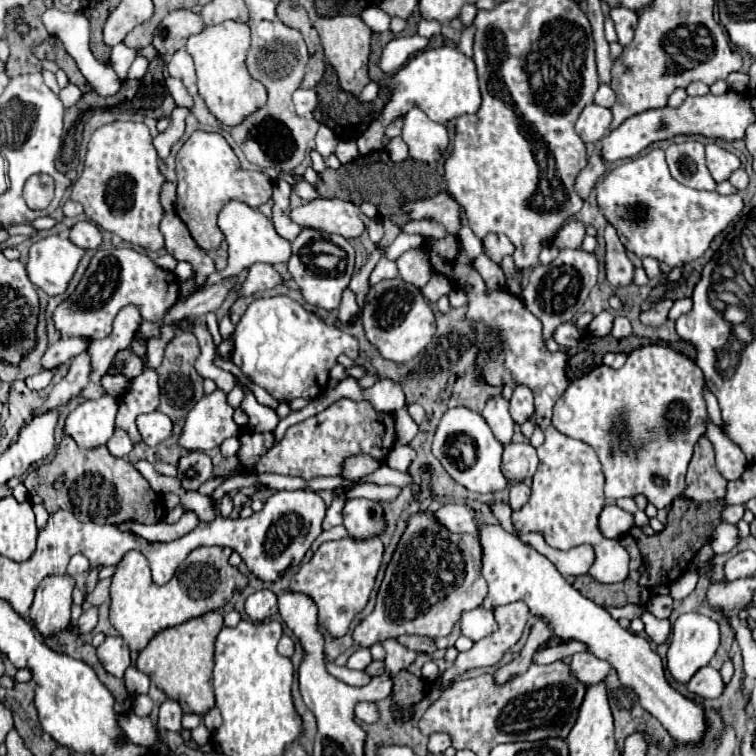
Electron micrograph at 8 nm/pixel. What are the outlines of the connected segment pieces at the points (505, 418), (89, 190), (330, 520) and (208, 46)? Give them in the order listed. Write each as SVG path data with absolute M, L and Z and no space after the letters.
M501 395L489 397L481 415L489 423L495 437L503 445L507 445L511 441L511 435L513 435L513 419L509 415L509 401L505 397L501 397Z
M115 121L103 125L89 141L85 167L71 187L71 199L79 201L85 207L85 215L105 231L119 235L131 245L159 251L163 249L163 235L159 231L163 207L159 203L159 193L165 177L157 163L159 157L145 123Z
M335 489L333 503L331 503L331 507L327 509L327 515L325 515L325 519L323 519L323 531L329 531L331 527L335 527L335 525L341 525L341 523L343 523L343 517L341 517L343 499L339 499L339 493L341 493L341 489Z
M223 21L219 25L205 27L201 33L191 35L187 39L185 49L177 51L194 74L197 67L199 95L207 103L209 111L223 125L239 123L243 115L251 115L251 111L263 107L263 103L267 101L265 87L247 73L247 67L245 67L247 51L249 51L249 27L239 21Z

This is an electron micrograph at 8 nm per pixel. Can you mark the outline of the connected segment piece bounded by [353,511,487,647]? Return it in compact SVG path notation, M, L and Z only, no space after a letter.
M433 513L409 515L407 527L385 569L377 603L371 615L353 629L359 647L371 647L401 635L447 637L465 611L477 609L487 597L487 581L481 575L483 549L477 535L451 533Z

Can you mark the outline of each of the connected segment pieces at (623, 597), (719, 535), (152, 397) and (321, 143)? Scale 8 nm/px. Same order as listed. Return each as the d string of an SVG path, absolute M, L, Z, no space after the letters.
M579 575L575 577L573 587L585 595L587 599L595 601L601 607L621 607L627 603L635 603L635 605L647 605L649 601L649 589L641 587L637 581L621 581L621 583L613 583L613 585L603 585L597 583L591 575Z
M719 523L713 533L713 549L719 549L719 555L729 553L739 543L739 529L731 523Z
M145 367L139 377L131 379L127 393L119 397L117 427L127 431L131 441L137 443L141 441L141 435L135 425L137 415L155 411L157 407L159 407L159 375L155 369Z
M325 129L325 131L319 131L319 135L315 137L315 149L323 155L323 157L327 157L327 155L331 155L333 151L335 151L335 147L337 147L337 137L329 131L329 129Z

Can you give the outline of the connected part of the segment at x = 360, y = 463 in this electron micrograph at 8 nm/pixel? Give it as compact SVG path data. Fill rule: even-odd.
M355 455L355 457L347 459L341 475L351 479L351 481L357 481L359 477L363 477L367 473L373 473L379 467L381 467L381 463L375 463L375 459L367 459L367 455Z

